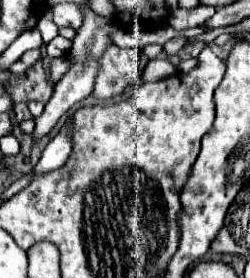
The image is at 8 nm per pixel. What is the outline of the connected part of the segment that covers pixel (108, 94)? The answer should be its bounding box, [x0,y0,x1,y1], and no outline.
[91,44,141,100]

